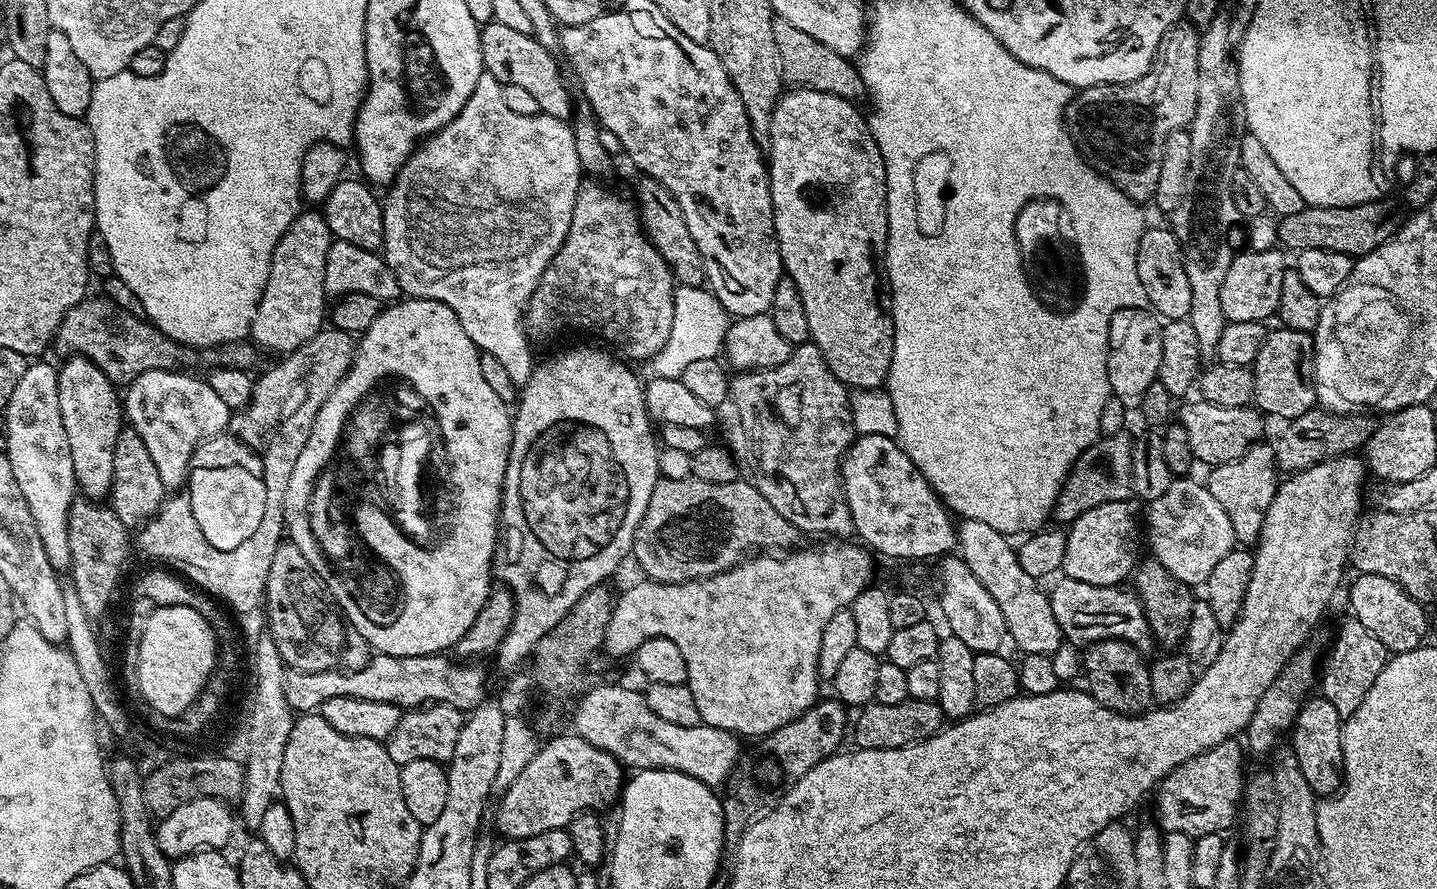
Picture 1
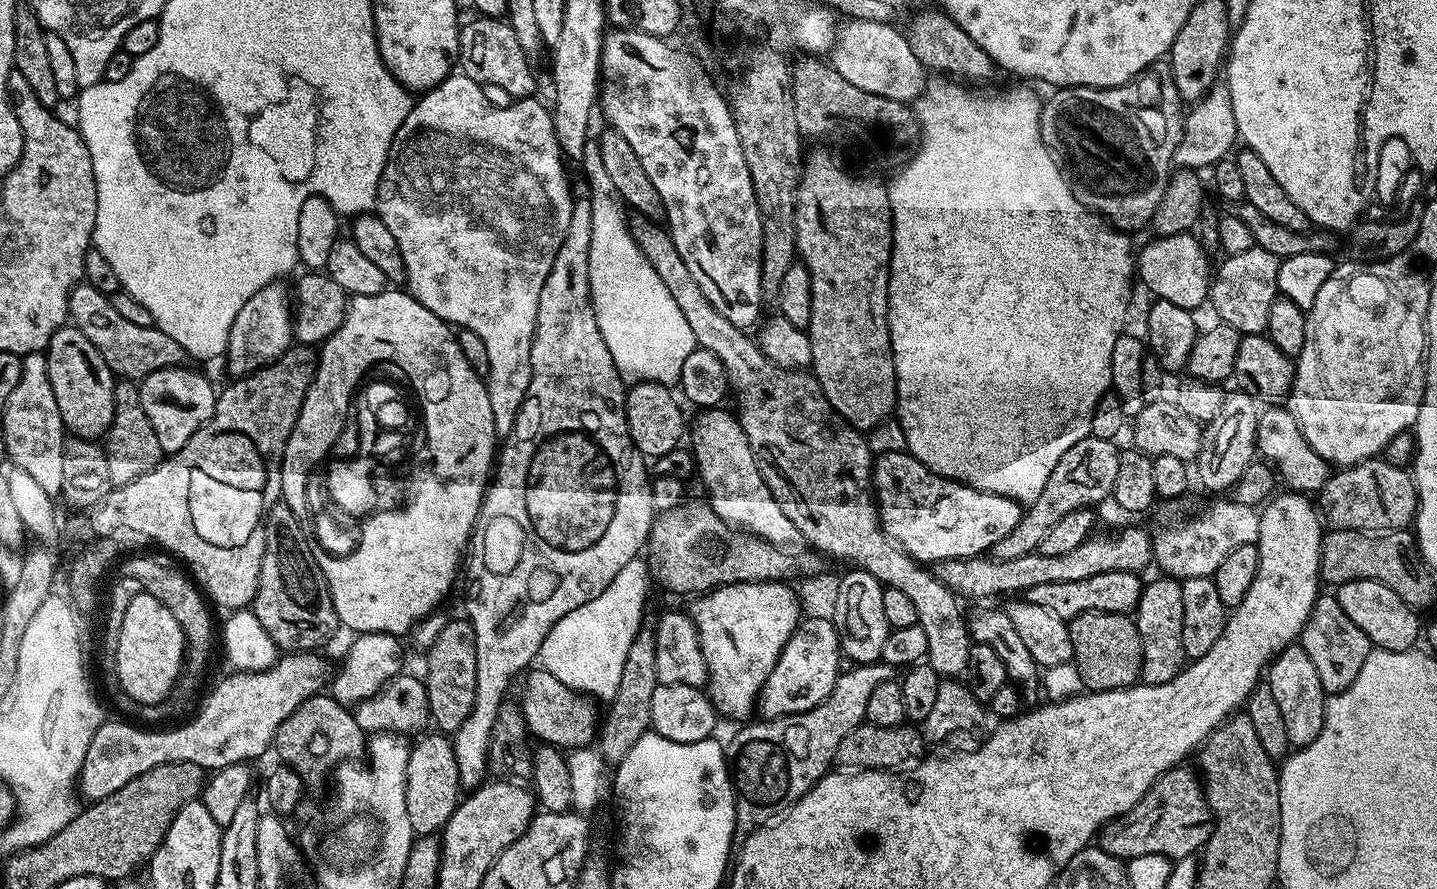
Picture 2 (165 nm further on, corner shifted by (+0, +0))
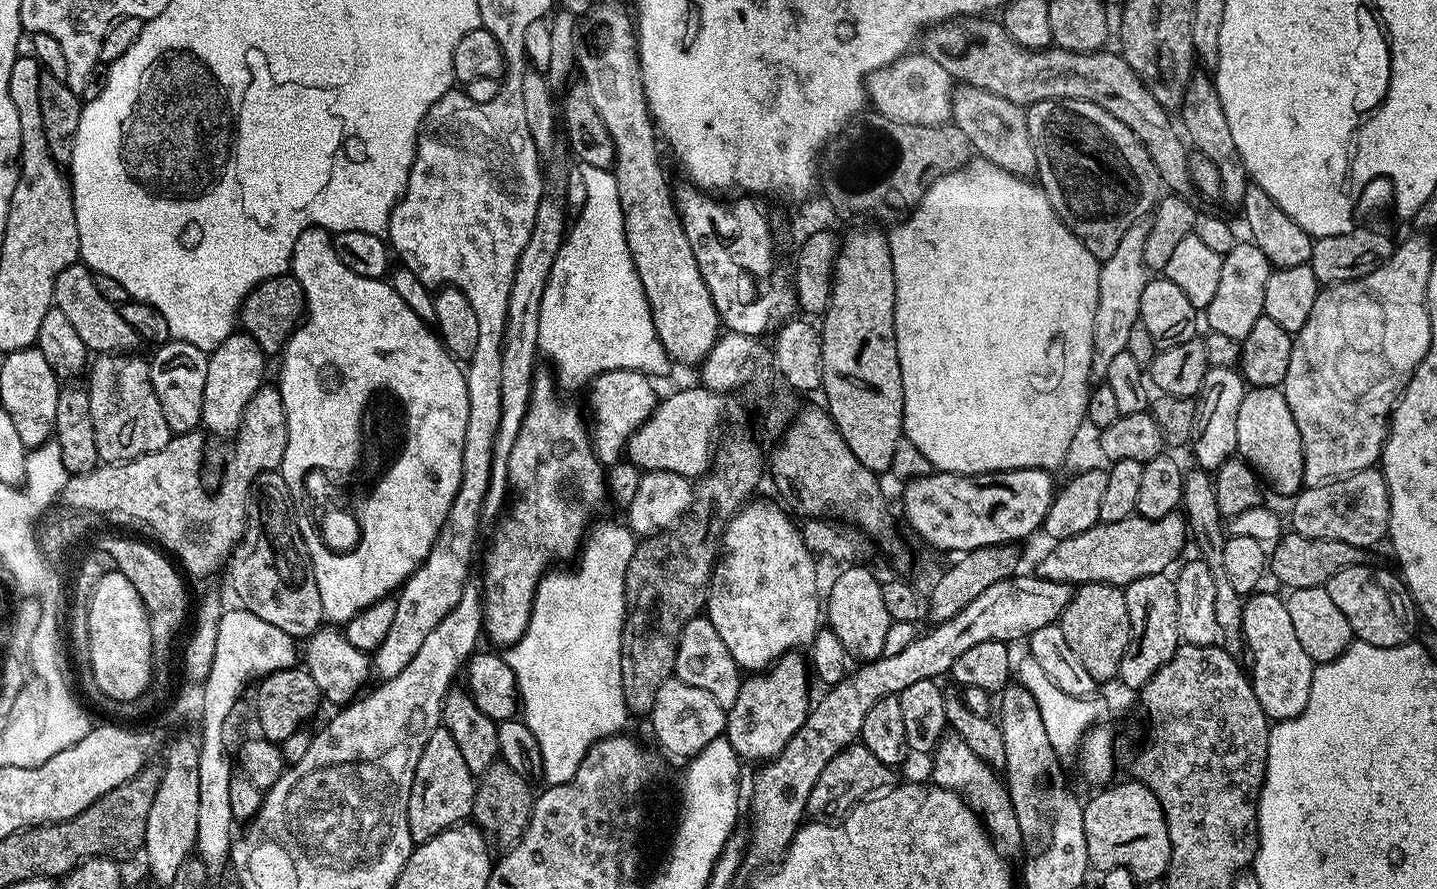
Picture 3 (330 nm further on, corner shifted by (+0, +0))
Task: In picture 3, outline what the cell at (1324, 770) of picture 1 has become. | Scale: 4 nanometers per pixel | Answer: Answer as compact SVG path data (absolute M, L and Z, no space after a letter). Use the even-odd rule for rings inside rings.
M1257 591L1245 599L1242 626L1247 655L1252 655L1252 689L1269 721L1279 722L1298 718L1298 714L1306 710L1314 662L1306 650L1302 650L1298 634L1294 634L1294 622L1287 603L1274 593L1264 591Z

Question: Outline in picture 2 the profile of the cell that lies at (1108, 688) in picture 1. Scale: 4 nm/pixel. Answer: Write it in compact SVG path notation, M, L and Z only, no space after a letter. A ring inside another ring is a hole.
M1087 612L1078 614L1067 621L1072 647L1073 664L1078 666L1078 674L1082 674L1082 682L1089 692L1109 692L1119 688L1131 688L1140 680L1140 671L1144 655L1142 654L1142 638L1138 634L1138 626L1131 615L1122 612Z

